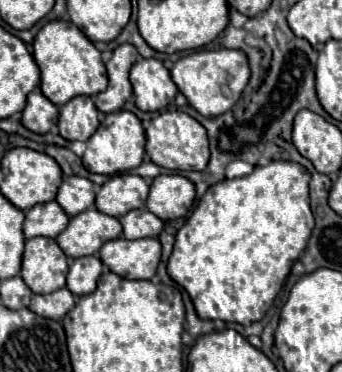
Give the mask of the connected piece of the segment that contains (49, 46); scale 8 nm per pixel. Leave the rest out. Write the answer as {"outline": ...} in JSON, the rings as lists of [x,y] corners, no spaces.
{"outline":[[[65,20],[47,22],[33,42],[33,56],[41,68],[41,92],[53,100],[53,104],[61,106],[75,96],[93,96],[107,88],[107,70],[101,60],[101,52],[93,46],[93,42],[73,24]]]}

